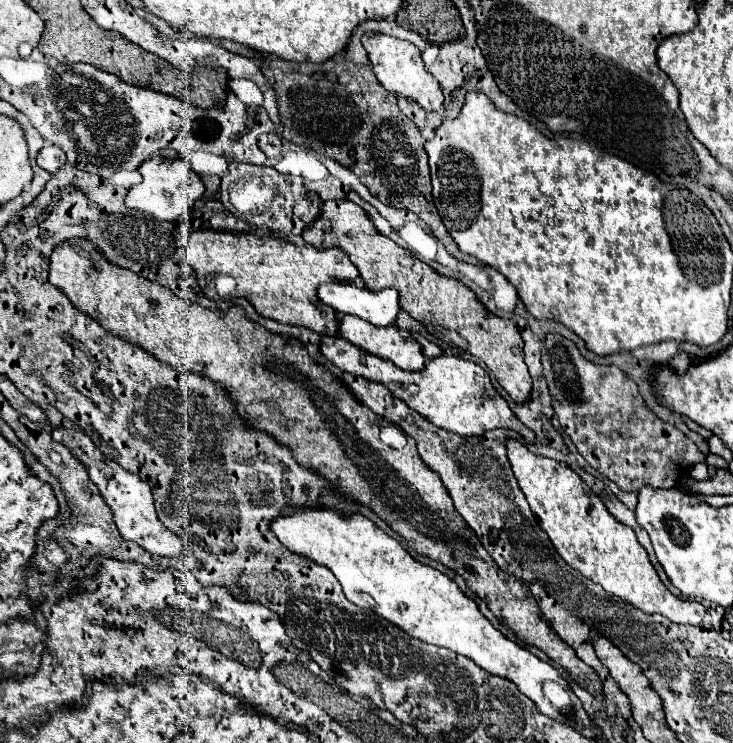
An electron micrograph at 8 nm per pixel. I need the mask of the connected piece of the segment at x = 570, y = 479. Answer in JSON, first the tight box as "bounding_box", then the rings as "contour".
{"bounding_box":[507,438,705,624],"contour":[[[513,438],[507,440],[507,458],[539,526],[553,538],[553,546],[571,568],[645,614],[663,614],[677,624],[699,624],[699,616],[705,616],[705,608],[695,600],[675,598],[665,588],[645,548],[637,542],[635,532],[609,514],[599,496],[591,492],[575,470],[557,460],[529,452]]]}

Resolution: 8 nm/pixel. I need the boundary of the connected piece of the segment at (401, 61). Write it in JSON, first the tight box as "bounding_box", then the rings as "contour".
{"bounding_box":[361,32,443,110],"contour":[[[365,32],[361,40],[363,40],[363,48],[367,50],[367,58],[373,66],[373,72],[385,90],[389,90],[397,96],[411,98],[425,110],[441,108],[441,104],[443,104],[441,86],[437,84],[437,80],[433,80],[433,76],[429,76],[429,72],[423,66],[421,52],[411,42],[405,42],[405,40],[399,40],[393,36],[385,36],[385,34],[377,34],[377,32]]]}

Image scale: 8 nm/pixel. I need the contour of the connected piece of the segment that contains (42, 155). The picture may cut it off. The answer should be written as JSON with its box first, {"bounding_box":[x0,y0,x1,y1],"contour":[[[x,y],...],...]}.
{"bounding_box":[37,144,65,172],"contour":[[[47,144],[39,150],[37,164],[47,172],[57,172],[57,168],[65,164],[65,152],[55,144]]]}

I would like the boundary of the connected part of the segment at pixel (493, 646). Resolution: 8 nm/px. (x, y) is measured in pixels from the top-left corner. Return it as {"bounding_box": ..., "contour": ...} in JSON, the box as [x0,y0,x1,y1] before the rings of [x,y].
{"bounding_box":[271,508,575,724],"contour":[[[297,508],[295,514],[273,522],[271,530],[287,546],[287,550],[329,568],[339,580],[349,602],[373,610],[417,640],[449,648],[457,654],[467,656],[485,672],[511,680],[529,700],[537,704],[537,710],[541,714],[571,724],[571,718],[575,714],[573,704],[555,708],[543,694],[545,680],[559,684],[567,684],[567,680],[561,678],[551,664],[539,660],[529,650],[505,638],[479,612],[477,604],[457,588],[453,580],[449,580],[435,568],[413,560],[399,542],[389,538],[365,516],[355,514],[351,518],[345,518],[327,508]]]}

